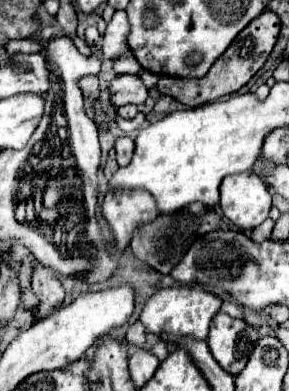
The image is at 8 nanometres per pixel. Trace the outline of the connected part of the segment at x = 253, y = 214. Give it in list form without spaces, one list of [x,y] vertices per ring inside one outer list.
[[[240,172],[222,180],[220,206],[232,224],[242,230],[252,230],[268,218],[272,196],[258,174]]]

